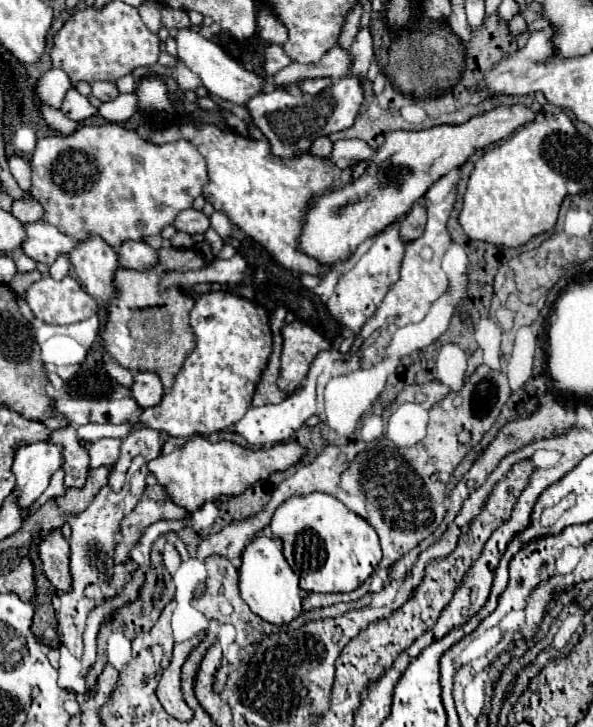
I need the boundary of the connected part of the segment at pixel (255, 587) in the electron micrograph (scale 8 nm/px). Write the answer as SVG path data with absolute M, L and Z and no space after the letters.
M258 534L250 540L250 544L242 552L242 566L238 568L238 586L240 586L240 596L244 602L250 606L254 614L258 614L262 620L270 624L288 624L296 616L302 614L302 598L300 598L300 588L296 574L292 572L290 564L282 556L282 544L280 540L268 536L268 534Z

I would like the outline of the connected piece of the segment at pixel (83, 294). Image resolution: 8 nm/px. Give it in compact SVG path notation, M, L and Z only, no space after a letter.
M66 276L62 280L42 278L34 282L26 292L26 302L32 308L32 314L36 320L42 320L46 324L74 324L80 320L86 320L88 316L94 316L98 312L98 300L88 296L88 292L80 286L78 280L72 276Z

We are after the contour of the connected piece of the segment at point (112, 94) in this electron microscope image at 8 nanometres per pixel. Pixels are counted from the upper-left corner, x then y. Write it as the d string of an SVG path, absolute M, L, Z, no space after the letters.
M98 80L98 82L92 82L92 94L94 94L100 102L110 102L110 100L114 100L120 92L118 92L118 86L116 86L114 82Z

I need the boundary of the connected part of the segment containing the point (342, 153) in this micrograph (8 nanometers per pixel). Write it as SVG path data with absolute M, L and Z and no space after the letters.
M338 140L332 146L330 160L340 168L352 168L354 162L368 160L370 158L370 146L362 140Z

